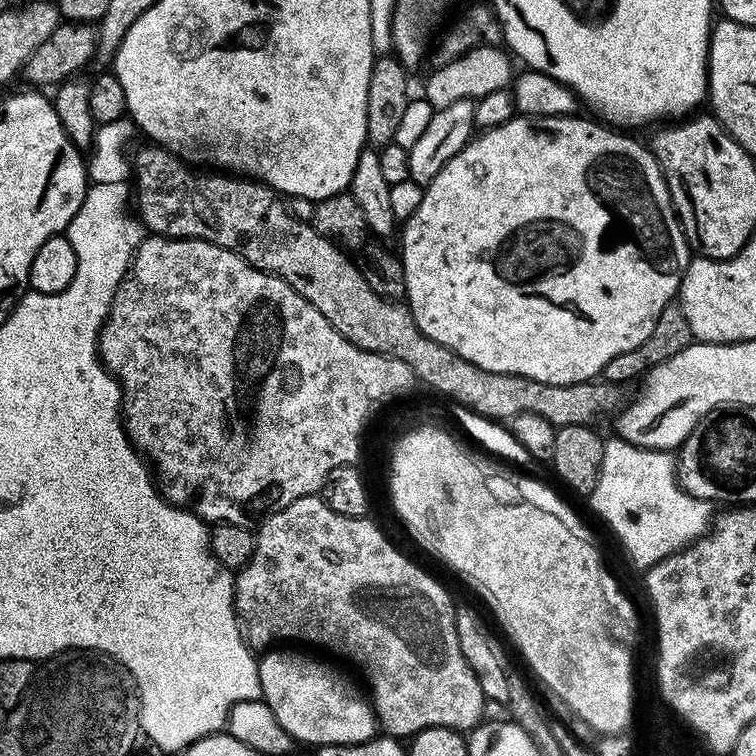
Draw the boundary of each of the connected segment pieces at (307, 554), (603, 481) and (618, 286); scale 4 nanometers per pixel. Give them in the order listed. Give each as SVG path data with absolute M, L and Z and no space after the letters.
M319 495L307 496L306 498L298 498L294 502L290 502L290 506L286 506L282 510L277 512L269 512L265 515L264 519L260 521L258 527L255 529L256 545L254 546L254 554L250 558L250 562L245 568L239 569L234 576L234 591L236 594L236 619L240 622L240 632L244 635L244 643L253 650L268 650L276 644L279 640L301 640L304 644L317 644L320 648L329 648L336 656L345 656L352 664L357 664L360 667L362 675L368 679L367 691L370 693L370 703L375 711L376 718L379 727L383 729L387 735L397 738L411 738L416 733L426 730L430 726L446 726L447 728L455 728L457 730L471 730L481 723L482 717L480 716L484 712L486 707L486 701L482 694L482 686L478 686L478 678L474 678L474 670L470 670L470 662L466 662L466 658L462 654L462 646L458 646L458 626L456 625L456 609L457 605L452 604L452 596L431 576L428 572L423 572L414 561L408 556L403 556L390 541L384 537L384 532L376 524L371 524L371 519L368 518L350 518L349 516L343 516L338 514L334 510L330 510L330 506L326 506L326 502Z
M619 438L605 443L602 470L590 503L612 527L613 534L640 570L650 569L662 558L693 544L714 520L713 505L685 492L676 479L676 461L671 451L639 448Z
M517 114L504 124L485 127L481 131L484 132L481 136L480 133L473 135L468 145L454 158L450 158L450 162L446 162L446 166L442 166L442 170L438 170L438 178L434 178L424 188L424 197L422 202L418 202L418 210L414 210L414 214L409 220L403 221L402 232L404 228L404 241L401 242L400 248L398 247L398 255L404 262L404 273L406 274L406 290L408 291L406 304L412 310L414 322L418 322L418 330L422 330L422 334L434 338L434 342L454 350L462 358L466 358L470 362L474 362L474 366L482 366L482 370L501 372L502 374L518 374L519 376L534 378L538 382L546 382L554 386L586 384L595 381L603 373L606 362L610 362L610 358L618 358L618 354L626 354L626 350L634 350L638 346L642 346L642 342L646 342L646 338L650 338L650 330L654 330L662 310L666 305L673 303L674 297L680 291L680 277L684 275L684 270L688 266L690 249L688 247L688 239L684 237L684 230L680 227L680 220L676 216L676 208L672 204L672 196L668 192L668 184L664 181L663 168L660 167L655 156L652 155L645 145L643 148L638 141L631 140L628 137L631 135L625 134L615 127L605 126L595 119L592 119L593 121L579 120L578 117L579 115L576 114L570 116L522 116Z

